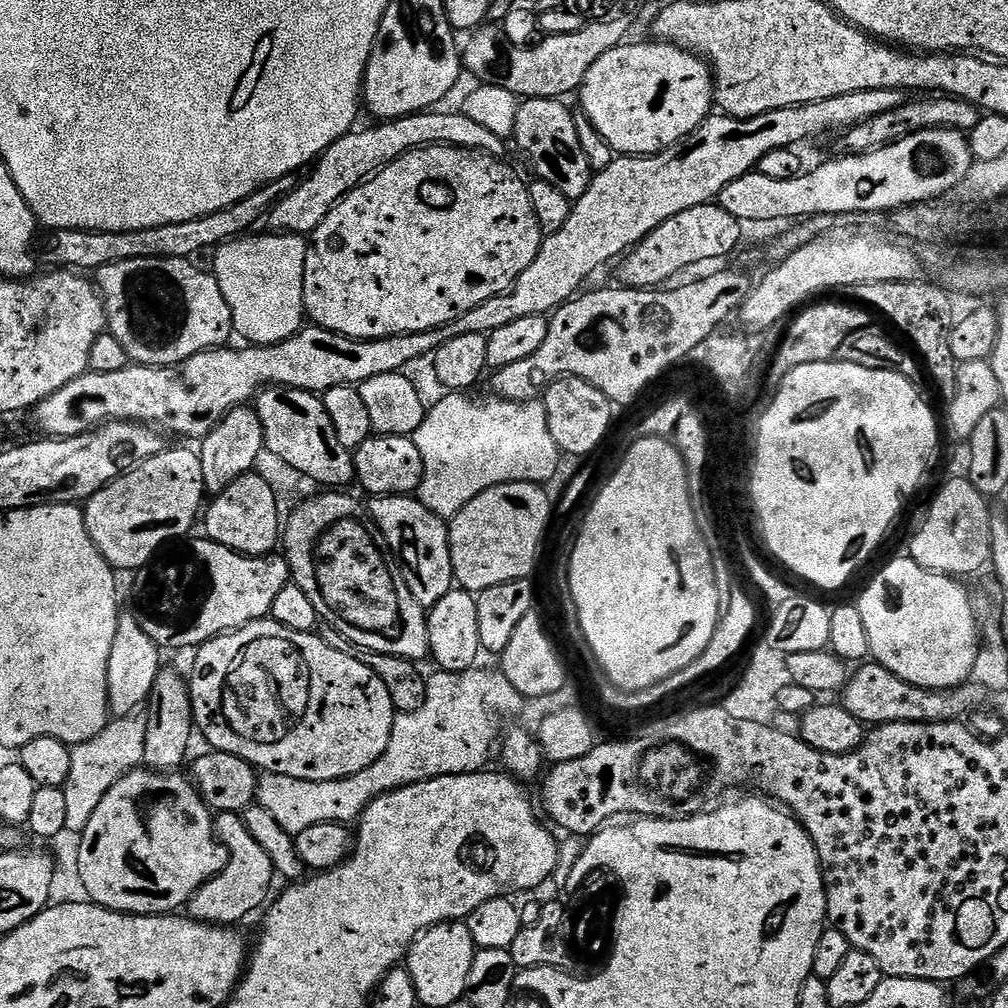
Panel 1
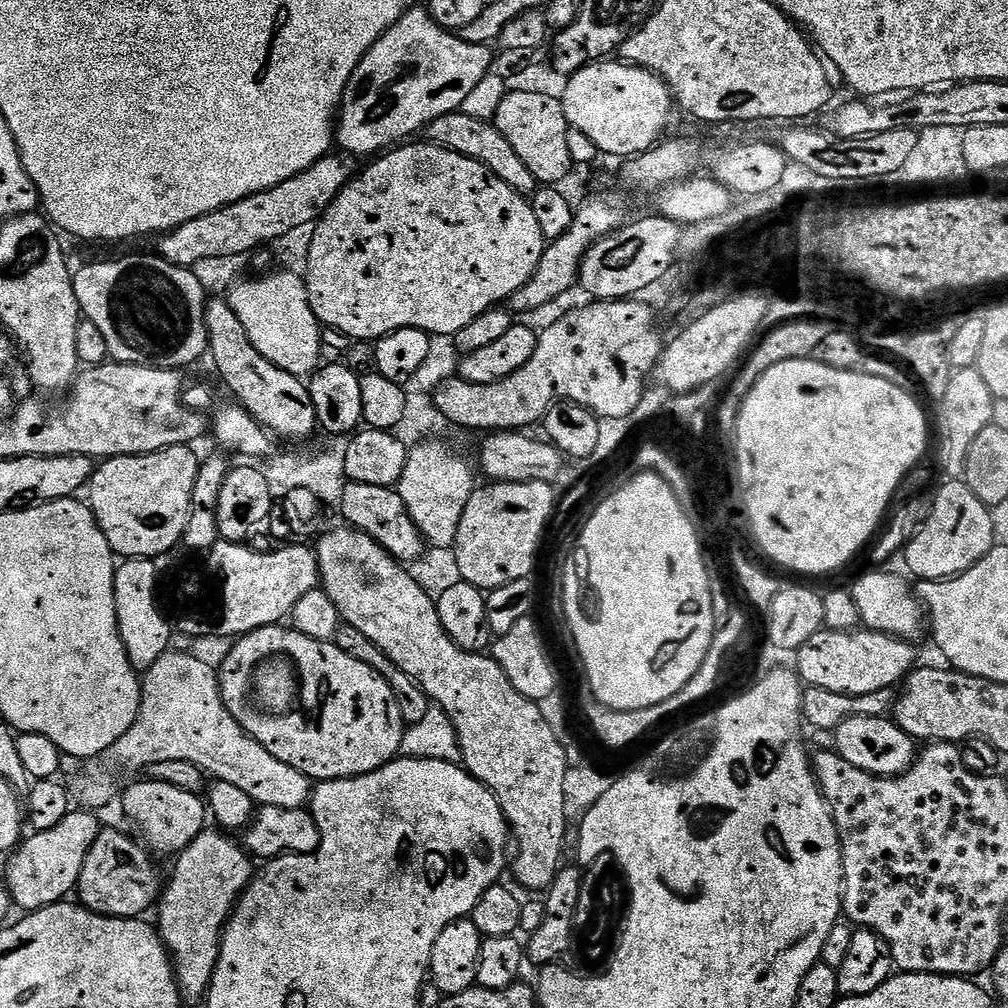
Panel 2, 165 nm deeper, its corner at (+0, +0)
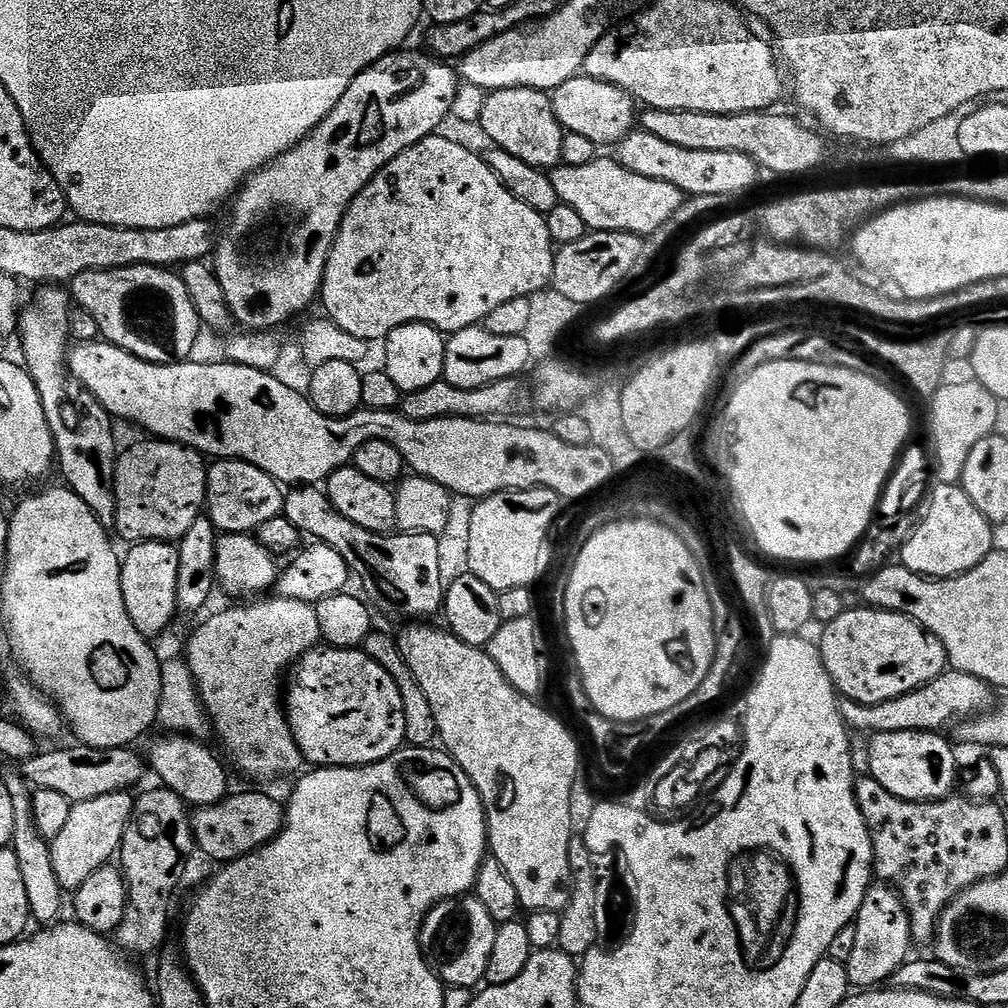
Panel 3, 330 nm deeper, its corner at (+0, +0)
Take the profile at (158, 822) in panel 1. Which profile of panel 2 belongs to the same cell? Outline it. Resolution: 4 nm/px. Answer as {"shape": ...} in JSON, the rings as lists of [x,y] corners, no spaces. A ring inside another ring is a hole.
{"shape":[[[105,827],[97,834],[97,840],[90,846],[89,853],[86,854],[78,885],[78,895],[80,894],[78,900],[83,907],[89,908],[90,911],[97,912],[103,916],[140,918],[145,915],[144,911],[151,904],[153,907],[159,901],[162,891],[162,876],[160,880],[159,870],[148,868],[150,853],[147,847],[139,839],[129,836],[120,836],[118,829],[108,827]]]}

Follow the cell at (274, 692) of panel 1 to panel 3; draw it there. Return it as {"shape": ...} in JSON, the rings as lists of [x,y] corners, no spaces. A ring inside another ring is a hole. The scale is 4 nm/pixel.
{"shape":[[[317,646],[296,661],[290,672],[290,680],[291,676],[292,685],[290,685],[289,688],[287,685],[286,688],[286,715],[288,718],[288,725],[292,728],[292,733],[296,738],[296,744],[298,747],[300,747],[300,753],[303,754],[305,761],[307,761],[309,765],[323,766],[326,768],[359,768],[365,764],[377,764],[379,760],[384,760],[388,756],[393,756],[394,753],[399,752],[401,748],[405,747],[406,741],[404,739],[404,735],[406,734],[406,714],[402,714],[402,694],[398,694],[398,686],[394,682],[394,678],[390,678],[390,674],[386,674],[386,670],[382,670],[382,666],[378,666],[378,662],[374,662],[374,658],[367,656],[363,650],[357,650],[355,648],[330,648],[327,646]]]}

